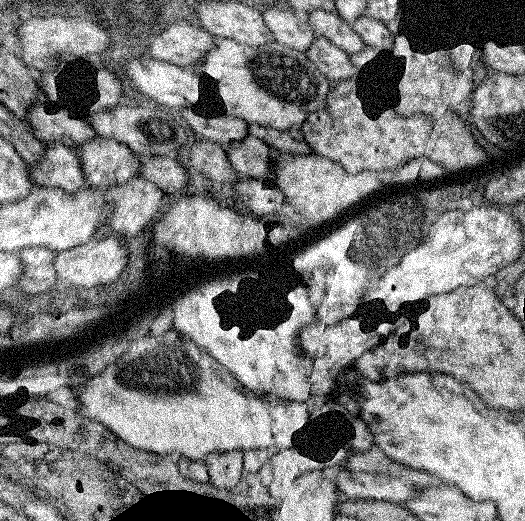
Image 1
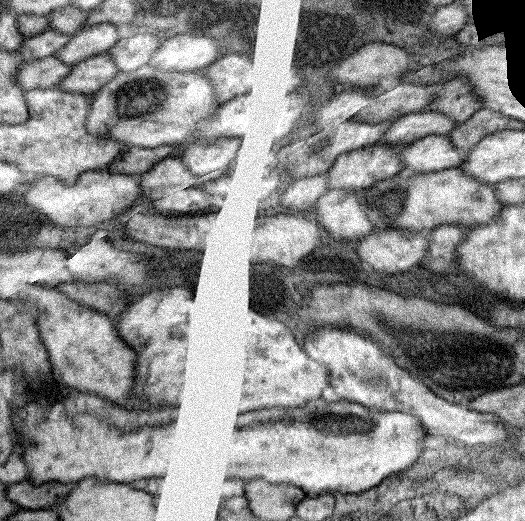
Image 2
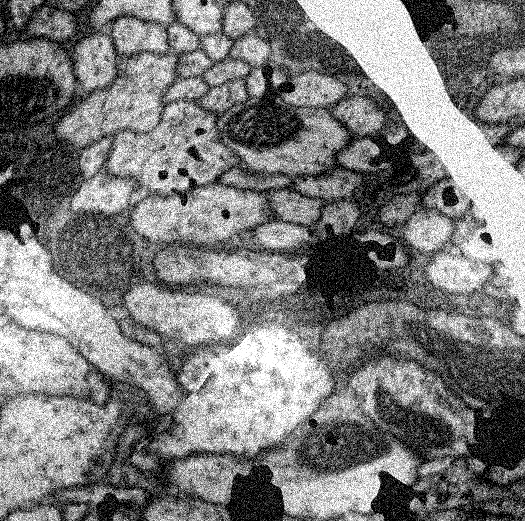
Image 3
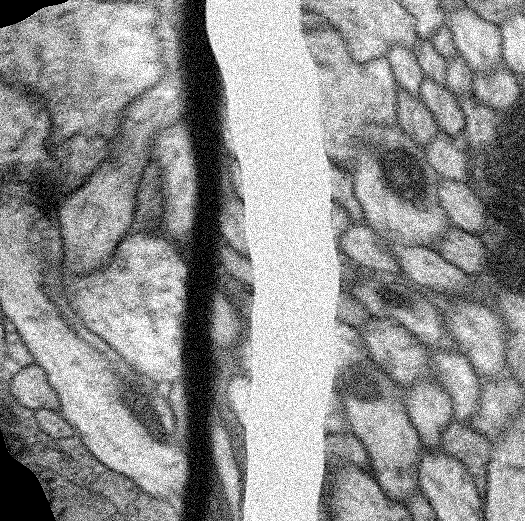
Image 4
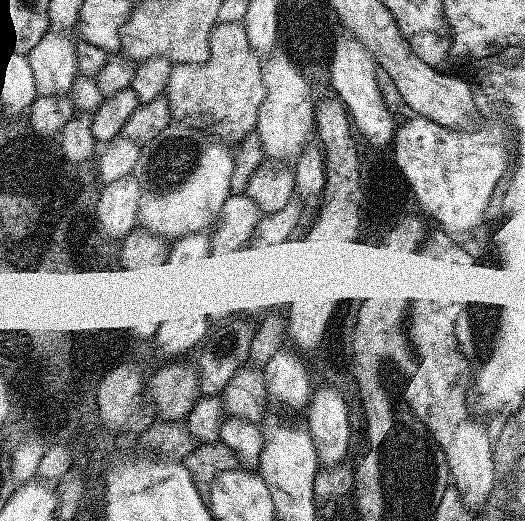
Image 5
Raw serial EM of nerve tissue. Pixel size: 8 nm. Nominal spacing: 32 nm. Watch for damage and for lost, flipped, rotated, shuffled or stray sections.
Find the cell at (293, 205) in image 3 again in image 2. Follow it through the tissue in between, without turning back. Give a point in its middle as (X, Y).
(161, 185)

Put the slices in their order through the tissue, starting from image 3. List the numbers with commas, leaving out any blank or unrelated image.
3, 1, 5, 4, 2

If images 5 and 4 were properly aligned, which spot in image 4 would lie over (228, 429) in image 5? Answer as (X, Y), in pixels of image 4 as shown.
(442, 405)

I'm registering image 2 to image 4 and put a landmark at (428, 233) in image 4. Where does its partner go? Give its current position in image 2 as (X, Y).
(209, 94)

